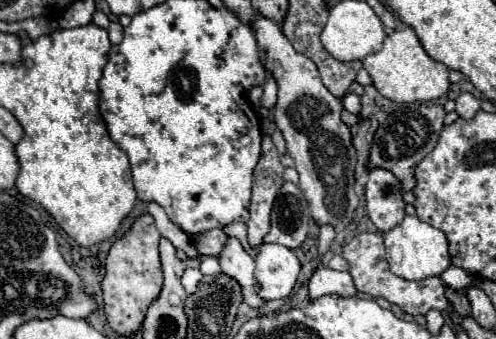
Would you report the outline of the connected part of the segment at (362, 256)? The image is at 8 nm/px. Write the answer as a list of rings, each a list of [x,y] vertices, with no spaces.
[[[359,233],[355,235],[341,253],[349,265],[351,265],[351,275],[355,281],[357,291],[363,291],[365,295],[371,297],[385,297],[389,303],[399,305],[405,313],[409,315],[425,315],[429,309],[439,309],[439,311],[449,311],[449,301],[445,297],[445,289],[439,277],[427,277],[421,281],[407,281],[391,273],[387,257],[385,257],[385,245],[383,245],[383,235],[377,233]]]

